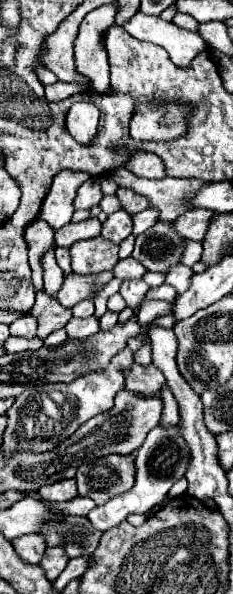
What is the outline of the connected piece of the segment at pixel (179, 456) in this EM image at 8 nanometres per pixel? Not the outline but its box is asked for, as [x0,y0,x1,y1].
[87,425,189,531]

